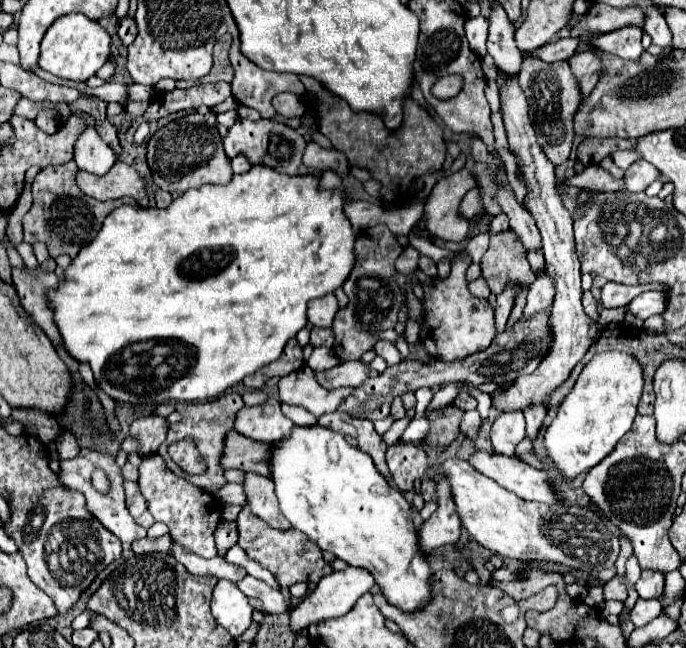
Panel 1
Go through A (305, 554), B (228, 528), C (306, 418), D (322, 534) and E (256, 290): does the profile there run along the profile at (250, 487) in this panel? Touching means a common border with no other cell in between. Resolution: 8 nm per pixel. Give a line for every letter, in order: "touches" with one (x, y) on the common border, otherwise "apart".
A: touches (265, 520)
B: apart
C: apart
D: touches (277, 502)
E: apart

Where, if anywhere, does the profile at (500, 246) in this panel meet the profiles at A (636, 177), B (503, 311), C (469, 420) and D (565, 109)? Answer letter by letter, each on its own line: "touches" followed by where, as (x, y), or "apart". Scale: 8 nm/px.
A: apart
B: touches (512, 283)
C: apart
D: apart

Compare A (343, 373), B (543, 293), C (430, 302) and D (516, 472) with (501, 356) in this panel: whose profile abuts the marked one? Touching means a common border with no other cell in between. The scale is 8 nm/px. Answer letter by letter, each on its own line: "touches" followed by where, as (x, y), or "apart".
A: touches (362, 382)
B: touches (535, 315)
C: touches (469, 355)
D: apart

